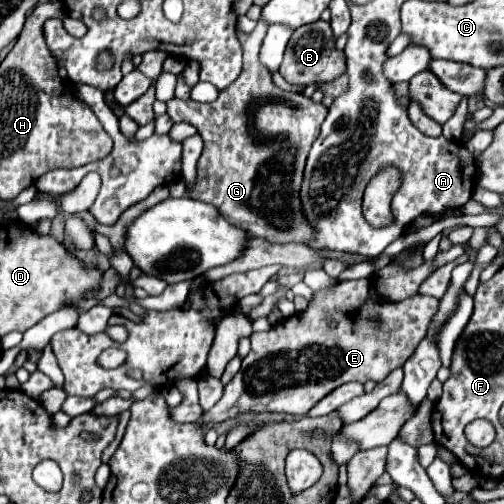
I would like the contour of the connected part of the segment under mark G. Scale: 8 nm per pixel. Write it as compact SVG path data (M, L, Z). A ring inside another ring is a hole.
M259 20L251 34L237 32L243 46L243 74L239 74L239 80L227 90L221 90L215 102L201 104L193 100L185 102L173 98L167 102L167 114L175 124L193 124L205 142L203 154L197 162L197 182L189 192L191 198L213 204L231 224L243 226L249 230L249 234L263 238L271 244L307 244L313 238L313 228L311 224L307 224L301 204L303 170L309 150L317 140L321 124L327 116L327 108L299 92L283 92L277 86L271 86L271 72L259 62L259 50L267 28L269 22Z

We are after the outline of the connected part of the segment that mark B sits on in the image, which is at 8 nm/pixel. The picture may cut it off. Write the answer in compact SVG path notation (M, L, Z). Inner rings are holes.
M317 20L313 24L305 24L295 30L291 36L291 42L287 44L283 64L279 68L281 76L293 84L293 86L321 86L327 82L333 82L341 74L345 74L345 52L335 48L335 36L329 22Z

